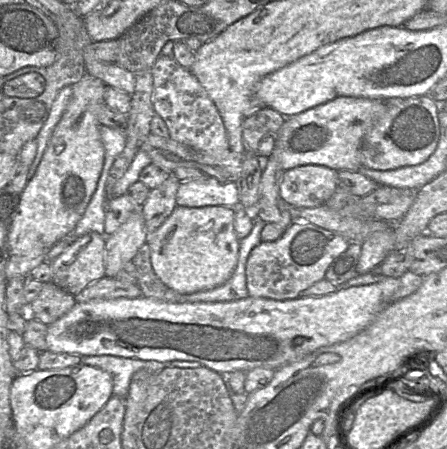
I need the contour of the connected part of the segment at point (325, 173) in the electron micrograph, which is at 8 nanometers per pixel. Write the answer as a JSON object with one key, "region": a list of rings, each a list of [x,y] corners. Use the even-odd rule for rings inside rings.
{"region":[[[303,165],[284,171],[280,198],[296,208],[324,205],[339,184],[338,171],[321,165]]]}

